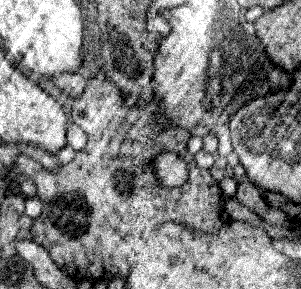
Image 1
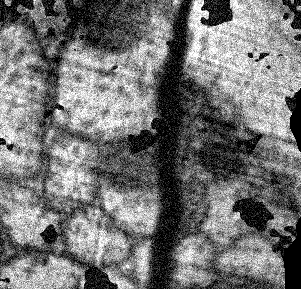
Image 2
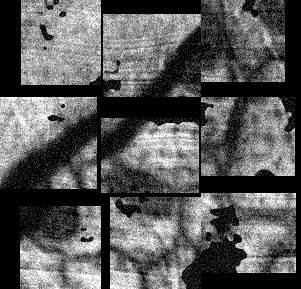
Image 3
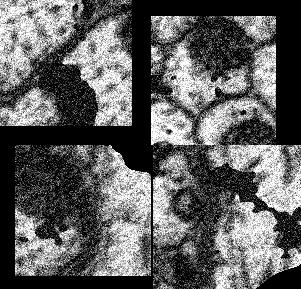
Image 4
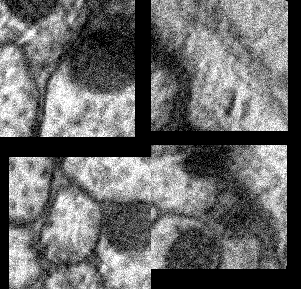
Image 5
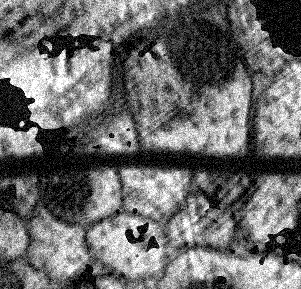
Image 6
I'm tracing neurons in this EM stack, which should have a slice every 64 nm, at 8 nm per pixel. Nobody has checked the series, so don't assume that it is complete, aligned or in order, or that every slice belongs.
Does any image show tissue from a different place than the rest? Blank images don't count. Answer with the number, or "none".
1

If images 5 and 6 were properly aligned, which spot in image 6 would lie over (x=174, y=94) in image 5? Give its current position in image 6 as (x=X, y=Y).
(x=126, y=69)

